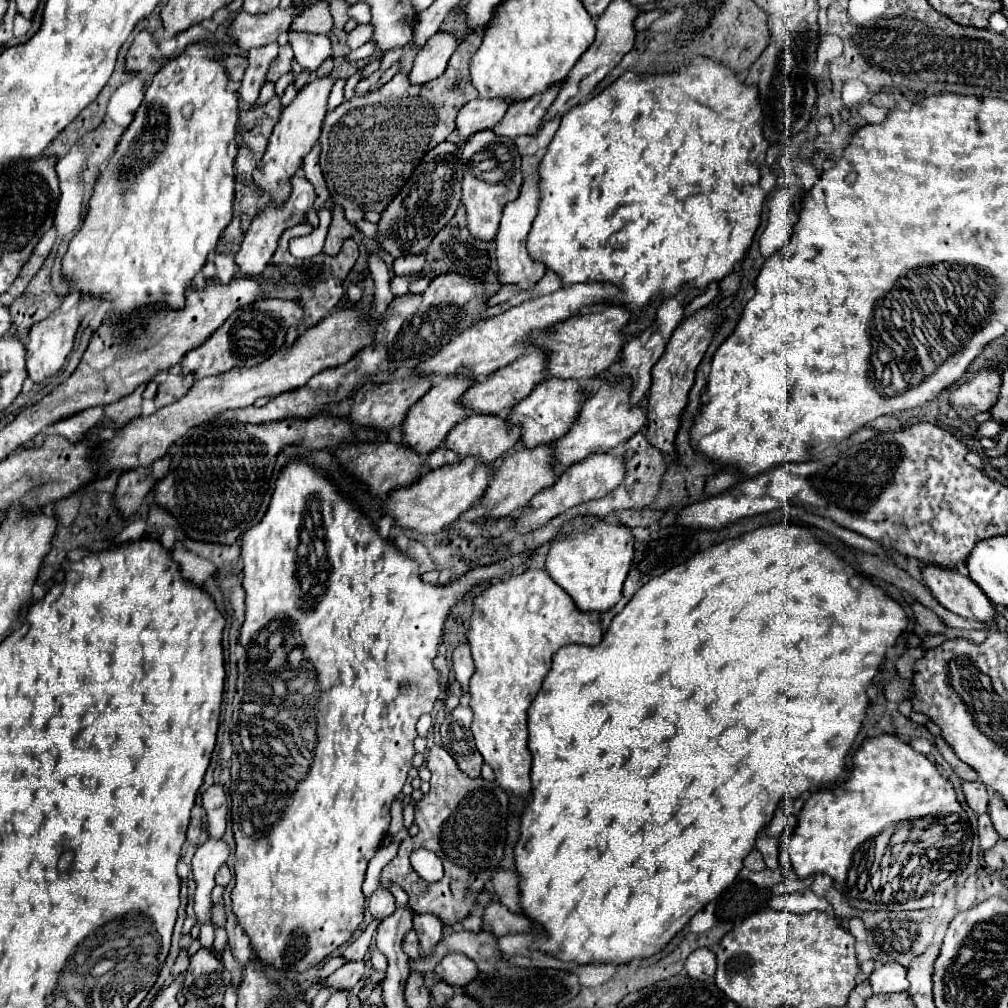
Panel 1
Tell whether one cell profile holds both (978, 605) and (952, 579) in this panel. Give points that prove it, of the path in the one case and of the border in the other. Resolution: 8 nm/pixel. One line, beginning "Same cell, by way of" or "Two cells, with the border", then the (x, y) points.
Same cell, by way of (966, 588)

